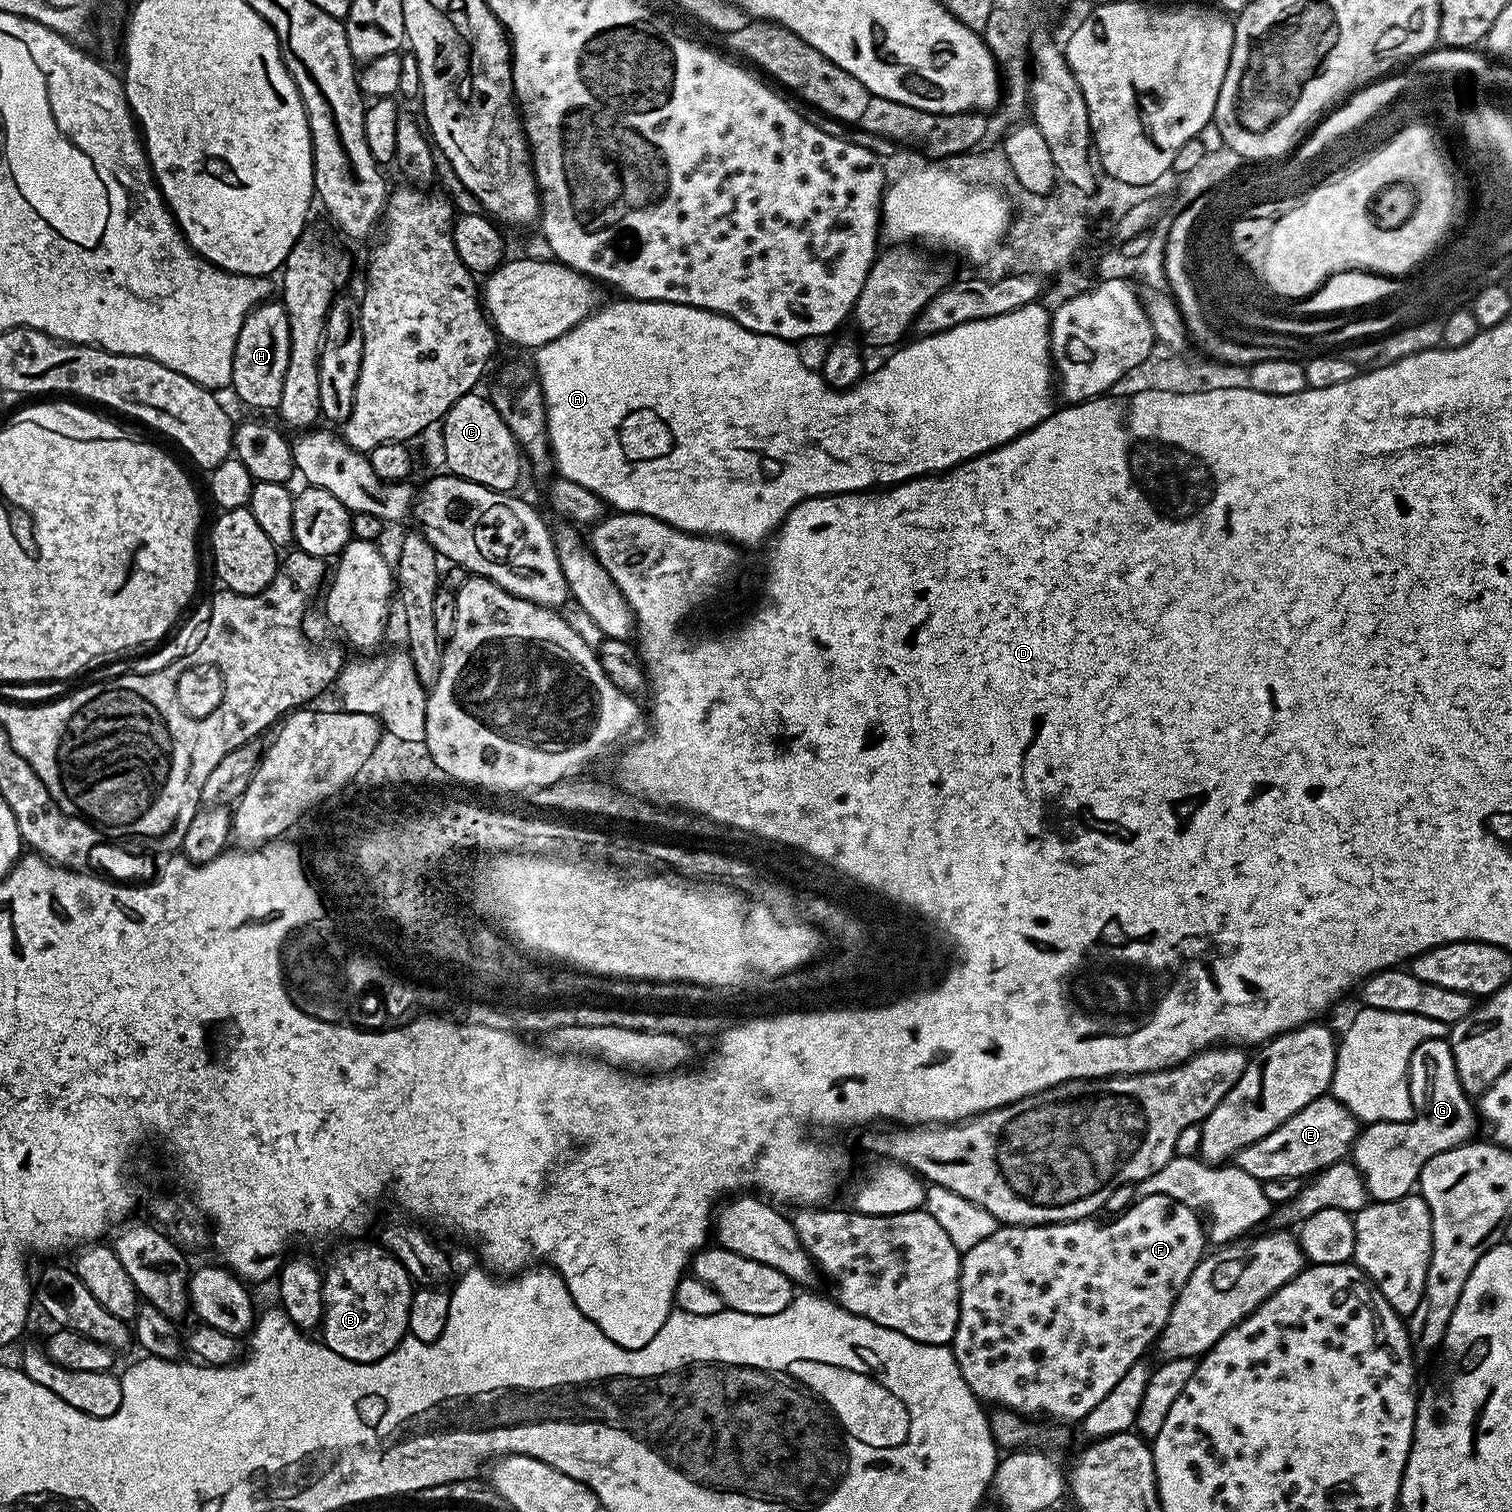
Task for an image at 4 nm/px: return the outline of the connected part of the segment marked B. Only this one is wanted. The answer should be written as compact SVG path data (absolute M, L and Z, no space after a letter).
M379 1243L348 1244L332 1256L322 1272L324 1318L322 1342L334 1354L373 1364L390 1354L408 1335L414 1281L402 1262Z

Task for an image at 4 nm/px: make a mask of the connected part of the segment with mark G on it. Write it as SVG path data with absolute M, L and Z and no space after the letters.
M1447 1039L1427 1040L1422 1042L1422 1046L1418 1046L1418 1050L1414 1050L1408 1067L1408 1085L1412 1095L1412 1119L1406 1122L1369 1124L1352 1144L1350 1159L1364 1175L1364 1185L1368 1188L1369 1197L1376 1202L1394 1202L1409 1195L1417 1187L1422 1166L1430 1162L1434 1154L1442 1154L1442 1150L1454 1150L1459 1144L1467 1144L1475 1137L1472 1135L1476 1132L1476 1120L1478 1124L1478 1108L1456 1076L1452 1046Z

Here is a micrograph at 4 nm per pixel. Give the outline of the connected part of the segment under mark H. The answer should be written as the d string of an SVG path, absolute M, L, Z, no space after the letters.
M265 302L257 304L251 312L248 313L246 322L242 322L242 330L238 334L238 342L234 346L234 370L232 371L232 383L230 385L231 391L236 391L236 396L244 404L249 404L252 408L272 408L272 410L279 409L280 399L282 398L282 382L286 379L286 366L290 366L290 322L288 315L284 309L283 303Z

